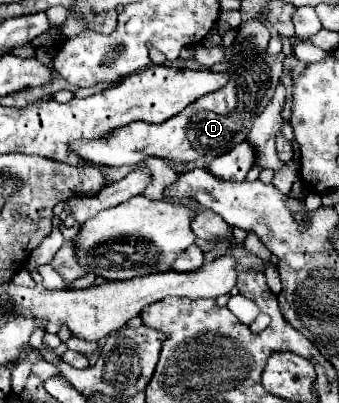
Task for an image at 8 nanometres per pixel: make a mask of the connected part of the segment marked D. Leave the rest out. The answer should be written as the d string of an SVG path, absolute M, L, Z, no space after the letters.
M252 18L244 24L238 26L236 30L236 38L234 44L228 48L228 70L226 74L230 74L230 82L222 88L216 90L214 94L206 94L202 98L198 98L198 102L192 102L190 106L186 106L186 110L182 110L182 114L176 114L174 118L162 122L162 124L146 124L146 122L132 122L130 126L124 126L120 130L116 130L110 138L104 140L88 140L88 142L74 142L72 148L86 160L90 162L102 162L108 166L122 166L122 164L136 164L142 162L150 156L162 158L166 162L174 162L174 164L192 164L192 162L210 162L216 156L222 156L226 152L230 152L234 146L238 146L238 142L244 142L246 134L250 132L250 126L254 122L254 118L258 114L262 114L262 110L266 108L266 104L270 102L270 98L274 96L274 90L280 84L280 76L282 76L282 60L286 58L284 54L268 54L268 42L270 42L270 30L266 26L266 22L262 22L260 18Z

